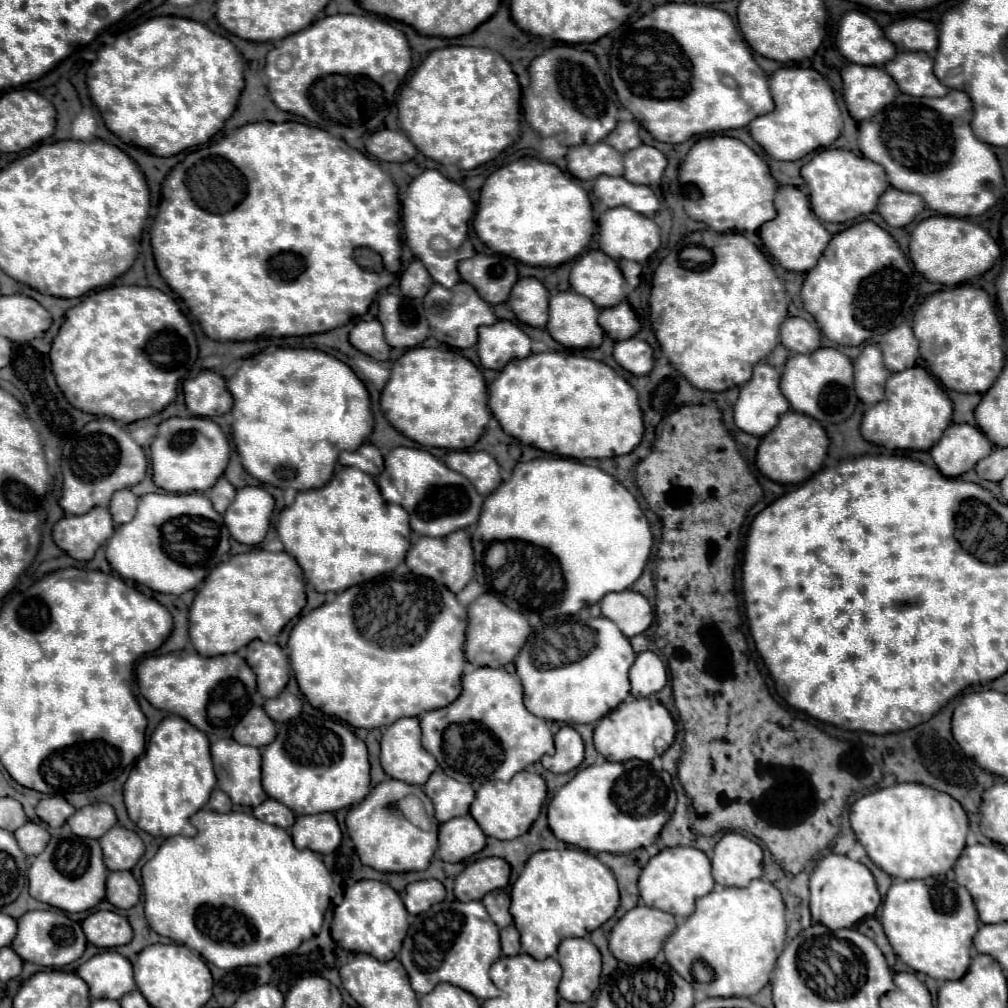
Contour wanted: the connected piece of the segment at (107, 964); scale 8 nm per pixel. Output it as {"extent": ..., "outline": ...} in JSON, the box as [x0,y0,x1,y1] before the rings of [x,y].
{"extent":[79,951,135,999],"outline":[[[117,951],[93,955],[79,967],[79,977],[87,981],[91,999],[121,999],[135,989],[133,967],[127,957]]]}

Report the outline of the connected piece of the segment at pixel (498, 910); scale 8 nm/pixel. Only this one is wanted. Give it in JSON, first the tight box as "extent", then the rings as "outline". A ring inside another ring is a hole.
{"extent":[483,891,513,929],"outline":[[[491,891],[491,893],[487,893],[487,897],[483,897],[483,905],[485,905],[489,917],[501,929],[513,923],[513,917],[509,913],[509,903],[511,903],[511,899],[505,891]]]}

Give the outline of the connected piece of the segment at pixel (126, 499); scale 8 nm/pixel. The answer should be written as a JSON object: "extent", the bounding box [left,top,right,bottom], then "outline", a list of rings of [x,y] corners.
{"extent":[109,489,139,525],"outline":[[[129,489],[117,491],[117,493],[113,495],[113,499],[111,499],[111,505],[109,505],[109,511],[111,511],[111,515],[113,515],[113,521],[115,521],[117,525],[131,521],[131,519],[135,517],[137,501],[139,501],[139,497],[133,495]]]}

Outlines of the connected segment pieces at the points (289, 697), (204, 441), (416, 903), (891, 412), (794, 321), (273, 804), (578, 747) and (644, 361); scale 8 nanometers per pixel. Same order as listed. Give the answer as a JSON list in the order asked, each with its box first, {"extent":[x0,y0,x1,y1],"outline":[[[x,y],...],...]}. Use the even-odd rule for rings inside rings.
[{"extent":[263,689,301,721],"outline":[[[285,689],[283,693],[279,693],[279,697],[265,699],[263,709],[273,721],[289,721],[291,717],[297,717],[301,713],[301,699]]]},{"extent":[151,417,229,491],"outline":[[[169,417],[159,425],[151,443],[153,481],[163,491],[205,491],[223,475],[229,463],[229,441],[221,427],[205,417]]]},{"extent":[405,879,445,915],"outline":[[[437,879],[415,881],[415,883],[407,885],[405,907],[409,913],[419,915],[443,899],[445,899],[445,887],[441,881],[437,881]]]},{"extent":[861,367,953,451],"outline":[[[911,367],[903,373],[893,373],[885,385],[885,399],[865,411],[861,421],[863,439],[883,445],[887,449],[915,449],[929,451],[935,441],[951,425],[953,403],[939,383],[923,369]]]},{"extent":[781,317,821,353],"outline":[[[787,317],[781,325],[781,343],[791,353],[813,353],[821,347],[821,331],[803,317]]]},{"extent":[253,799,295,829],"outline":[[[267,799],[263,805],[255,807],[253,815],[271,825],[279,825],[281,829],[291,829],[291,825],[295,823],[293,811],[275,799]]]},{"extent":[541,725,583,773],"outline":[[[565,725],[557,731],[555,735],[555,755],[553,757],[543,757],[541,763],[545,769],[553,769],[553,773],[569,773],[575,771],[581,761],[583,761],[583,739],[581,735]]]},{"extent":[613,337,653,375],"outline":[[[637,337],[617,341],[613,357],[623,369],[633,375],[647,375],[653,369],[653,349],[647,341],[641,341]]]}]

